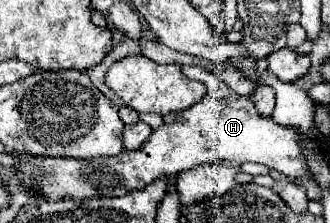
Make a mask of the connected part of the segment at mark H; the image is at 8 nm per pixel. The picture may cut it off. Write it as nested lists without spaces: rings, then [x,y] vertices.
[[[185,65],[183,69],[185,77],[193,77],[199,79],[205,87],[207,93],[201,101],[197,101],[197,105],[191,105],[189,109],[185,109],[185,113],[177,113],[177,119],[169,125],[161,125],[159,129],[155,129],[151,133],[151,137],[147,139],[147,143],[143,143],[141,149],[137,151],[123,151],[115,157],[99,157],[99,159],[63,159],[63,157],[29,157],[29,155],[19,155],[19,159],[23,161],[19,165],[19,171],[23,171],[23,185],[27,187],[35,187],[39,189],[41,195],[47,195],[49,199],[63,199],[63,197],[73,197],[73,199],[87,199],[87,197],[121,197],[133,189],[143,189],[149,183],[153,183],[159,177],[165,175],[177,175],[179,171],[185,169],[193,169],[199,165],[207,165],[207,163],[221,163],[221,161],[235,161],[235,163],[247,163],[247,161],[255,161],[255,163],[263,163],[269,169],[279,171],[281,175],[285,175],[291,181],[313,181],[313,173],[309,171],[307,163],[305,163],[305,155],[301,149],[301,141],[297,139],[297,131],[293,127],[281,127],[277,125],[271,117],[261,117],[253,105],[253,101],[249,97],[239,97],[235,95],[223,81],[219,81],[217,77],[213,77],[211,73],[207,73],[203,67],[195,67],[195,65]]]

